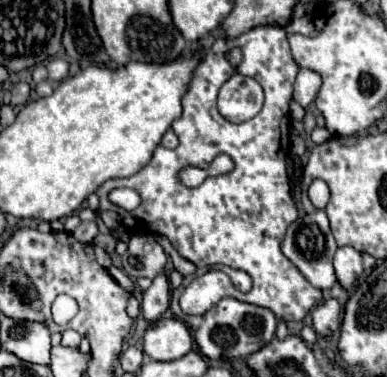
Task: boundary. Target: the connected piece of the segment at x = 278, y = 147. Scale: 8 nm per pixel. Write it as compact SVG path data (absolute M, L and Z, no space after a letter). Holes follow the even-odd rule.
M257 26L237 38L219 38L205 54L195 70L191 86L183 96L183 116L173 122L179 136L179 146L167 150L155 148L151 162L129 178L113 178L97 188L101 210L111 210L107 194L111 188L133 188L141 196L141 204L133 212L113 208L121 222L135 234L165 234L173 248L193 262L197 268L225 264L245 270L253 278L253 288L241 296L241 302L263 306L271 310L277 320L299 322L323 296L321 290L309 286L305 276L281 254L279 244L289 222L297 218L297 206L289 192L289 178L285 166L285 144L281 130L289 128L289 100L299 66L289 54L287 34L281 26ZM231 46L243 50L243 62L235 72L255 78L265 90L265 104L261 114L243 124L231 124L217 112L217 92L233 74L225 52ZM227 154L235 168L221 176L211 176L199 188L185 188L177 182L177 172L187 166L209 168L213 158Z

